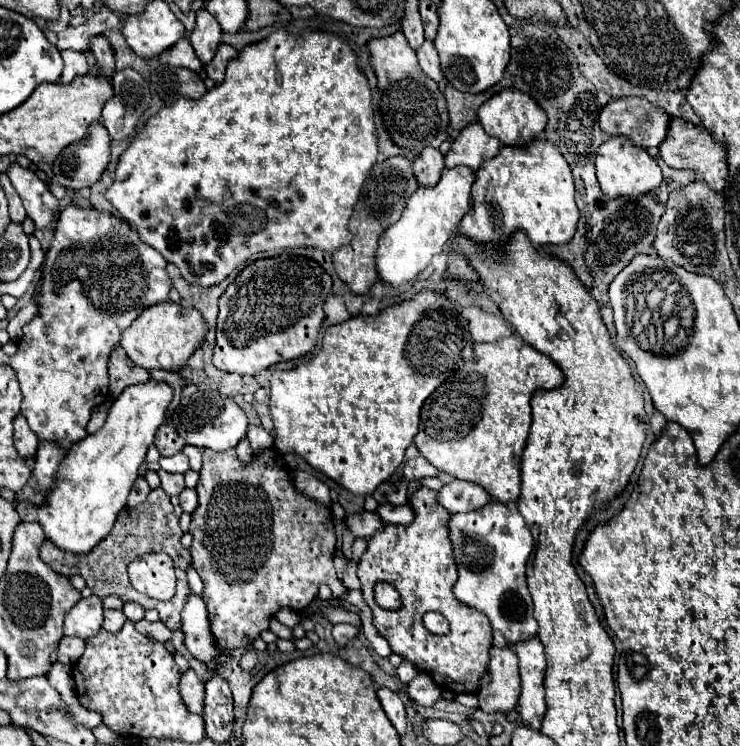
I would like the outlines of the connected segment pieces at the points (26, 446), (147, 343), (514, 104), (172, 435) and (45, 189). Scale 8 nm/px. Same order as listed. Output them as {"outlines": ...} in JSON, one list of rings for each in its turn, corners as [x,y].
{"outlines":[[[[19,414],[15,420],[13,420],[13,428],[15,428],[15,448],[17,452],[25,458],[25,456],[35,456],[35,450],[37,450],[37,436],[31,432],[31,428],[27,426],[27,420]]],[[[173,302],[153,304],[151,308],[145,308],[137,318],[135,324],[123,330],[121,346],[125,348],[127,356],[143,366],[143,368],[161,368],[161,370],[179,370],[187,364],[187,358],[193,354],[193,350],[203,342],[203,336],[207,332],[207,324],[201,318],[201,314],[195,308],[181,308]]],[[[505,88],[499,94],[491,96],[487,102],[481,104],[477,116],[479,116],[479,124],[483,126],[483,130],[489,136],[499,138],[501,144],[505,144],[505,146],[529,144],[545,130],[545,124],[547,124],[547,116],[539,108],[539,104],[535,104],[535,100],[531,100],[531,96],[527,96],[525,92],[519,92],[517,88]]],[[[163,424],[155,436],[155,446],[161,456],[173,456],[185,446],[185,440],[175,432],[173,424]]],[[[17,162],[7,170],[11,184],[23,200],[27,216],[33,220],[35,228],[47,230],[53,228],[55,214],[59,210],[59,200],[49,192],[49,186],[37,178],[29,168],[21,168]]]]}

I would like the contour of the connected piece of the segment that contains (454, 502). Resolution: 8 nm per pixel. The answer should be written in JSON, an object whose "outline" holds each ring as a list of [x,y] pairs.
{"outline":[[[455,480],[439,490],[437,500],[449,512],[459,514],[459,512],[471,512],[475,508],[483,508],[483,504],[491,502],[491,496],[487,494],[485,488],[479,488],[477,484]]]}

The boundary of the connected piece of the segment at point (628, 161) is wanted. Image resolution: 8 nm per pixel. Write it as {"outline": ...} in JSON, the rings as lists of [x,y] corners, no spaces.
{"outline":[[[611,136],[605,140],[595,156],[595,168],[597,168],[597,180],[601,184],[601,190],[605,196],[639,196],[655,190],[661,184],[661,168],[657,166],[655,158],[649,156],[645,148],[639,148],[631,144],[625,136]]]}

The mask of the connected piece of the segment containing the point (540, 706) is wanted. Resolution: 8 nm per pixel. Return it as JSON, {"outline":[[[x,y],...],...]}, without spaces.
{"outline":[[[537,636],[515,644],[515,654],[519,658],[521,674],[521,696],[519,696],[519,714],[521,722],[533,730],[541,728],[541,718],[545,714],[545,654],[543,644]]]}

